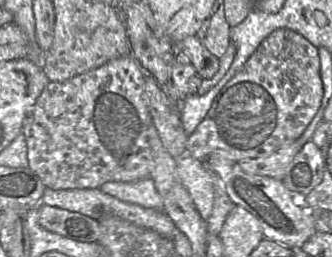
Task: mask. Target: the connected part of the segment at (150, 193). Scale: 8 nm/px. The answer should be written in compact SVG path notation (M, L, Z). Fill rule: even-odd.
M151 177L130 183L107 182L99 189L122 202L154 210L163 210L163 199Z

